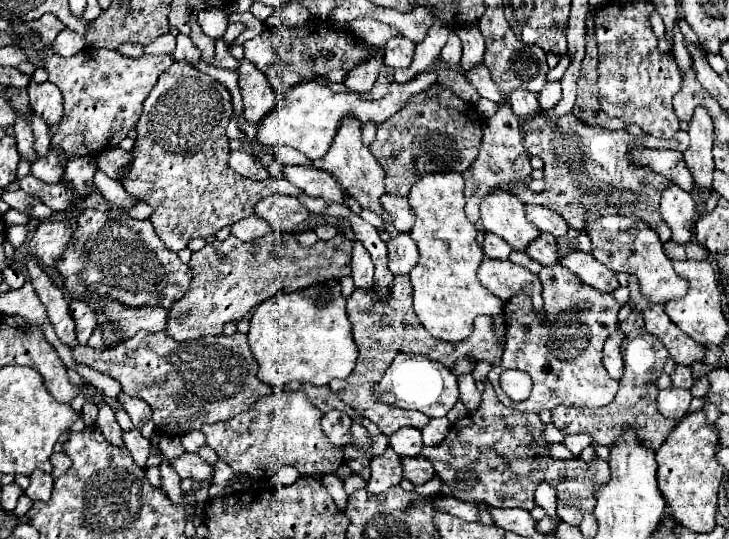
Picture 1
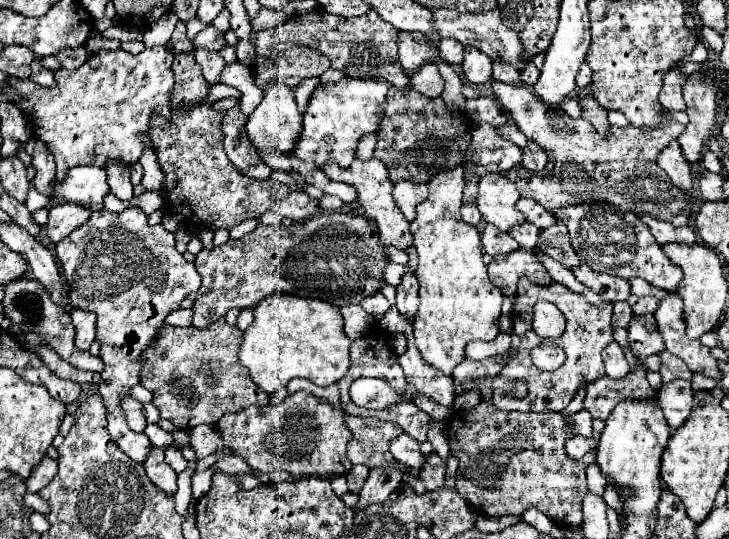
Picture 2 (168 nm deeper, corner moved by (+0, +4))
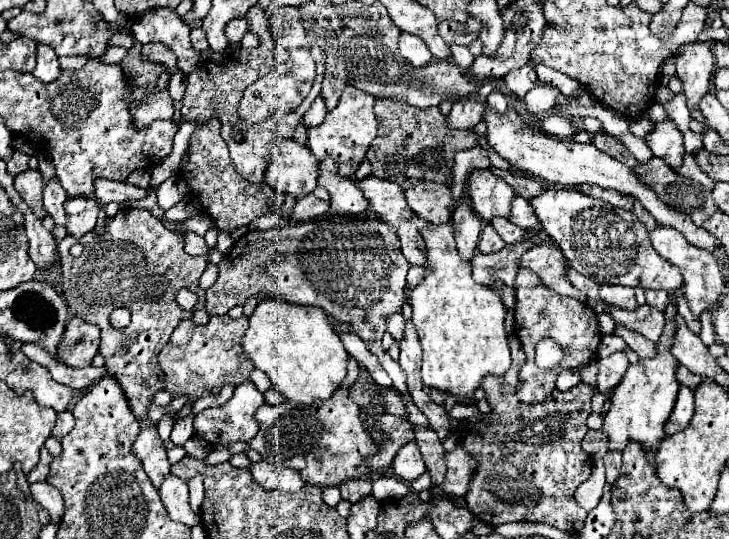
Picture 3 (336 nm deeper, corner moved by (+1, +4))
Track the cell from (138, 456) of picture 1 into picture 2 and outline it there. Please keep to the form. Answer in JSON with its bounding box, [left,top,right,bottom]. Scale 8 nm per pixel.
[144,448,178,496]

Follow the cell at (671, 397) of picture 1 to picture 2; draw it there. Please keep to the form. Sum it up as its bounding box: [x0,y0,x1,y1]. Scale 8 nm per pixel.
[658,380,692,430]

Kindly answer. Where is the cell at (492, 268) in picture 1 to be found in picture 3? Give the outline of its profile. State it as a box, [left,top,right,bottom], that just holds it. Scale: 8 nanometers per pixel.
[517,244,585,302]

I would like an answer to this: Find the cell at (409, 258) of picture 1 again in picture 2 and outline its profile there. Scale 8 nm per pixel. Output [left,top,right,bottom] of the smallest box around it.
[396,274,420,322]

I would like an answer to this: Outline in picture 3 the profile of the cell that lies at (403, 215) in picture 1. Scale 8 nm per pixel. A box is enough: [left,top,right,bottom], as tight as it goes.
[405,182,451,222]

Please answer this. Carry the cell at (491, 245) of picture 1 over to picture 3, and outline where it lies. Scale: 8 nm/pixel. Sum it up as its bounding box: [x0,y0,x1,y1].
[479,224,507,254]

